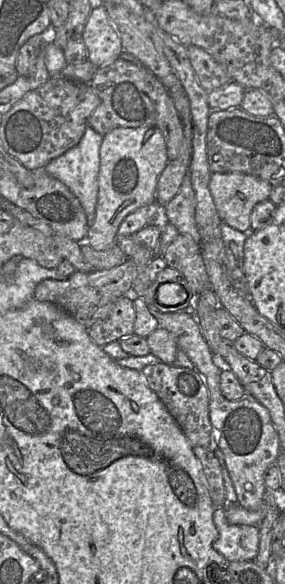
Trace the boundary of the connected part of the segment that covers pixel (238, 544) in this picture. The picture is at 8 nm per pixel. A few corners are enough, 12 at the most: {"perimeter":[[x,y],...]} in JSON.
{"perimeter":[[213,512],[213,547],[228,561],[253,560],[259,526],[233,525]]}

